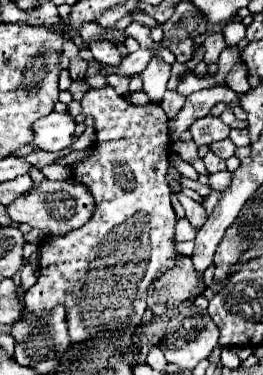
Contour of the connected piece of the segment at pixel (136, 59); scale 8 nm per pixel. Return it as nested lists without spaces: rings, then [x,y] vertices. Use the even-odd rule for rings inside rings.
[[[138,49],[134,53],[128,53],[124,57],[124,63],[120,63],[120,67],[104,65],[102,67],[102,75],[104,77],[108,77],[108,75],[120,75],[120,77],[134,75],[134,73],[140,73],[148,65],[150,59],[152,59],[152,51],[150,49]]]

